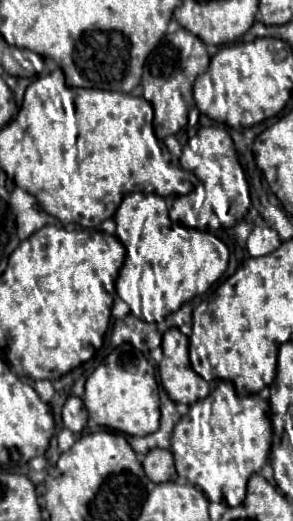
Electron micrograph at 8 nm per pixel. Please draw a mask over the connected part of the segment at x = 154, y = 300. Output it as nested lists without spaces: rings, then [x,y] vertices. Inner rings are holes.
[[[133,192],[127,194],[115,212],[117,238],[125,246],[125,261],[115,282],[115,290],[121,300],[125,300],[133,316],[145,322],[161,322],[171,312],[177,312],[183,302],[193,296],[203,294],[217,282],[227,270],[229,247],[211,232],[201,232],[195,228],[185,228],[172,224],[165,199],[157,194]]]

